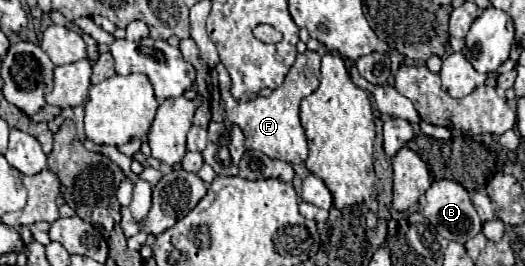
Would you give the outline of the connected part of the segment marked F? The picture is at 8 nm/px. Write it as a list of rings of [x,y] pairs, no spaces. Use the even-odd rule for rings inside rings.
[[[306,51],[306,53],[298,53],[296,57],[296,63],[292,65],[290,73],[286,75],[284,83],[280,87],[276,87],[272,91],[270,97],[256,97],[252,101],[238,101],[232,97],[230,93],[230,87],[232,87],[232,81],[230,81],[230,75],[222,63],[218,63],[216,67],[211,69],[213,90],[211,93],[210,105],[212,105],[212,95],[214,95],[214,89],[218,87],[218,93],[220,93],[220,105],[224,109],[224,121],[225,119],[233,124],[238,125],[244,135],[246,135],[246,149],[248,151],[262,151],[266,153],[268,157],[272,159],[280,159],[280,161],[286,161],[286,163],[304,163],[308,159],[308,147],[306,147],[306,135],[304,135],[304,129],[300,125],[300,119],[298,119],[298,105],[304,97],[308,97],[320,83],[320,55],[316,51]]]

